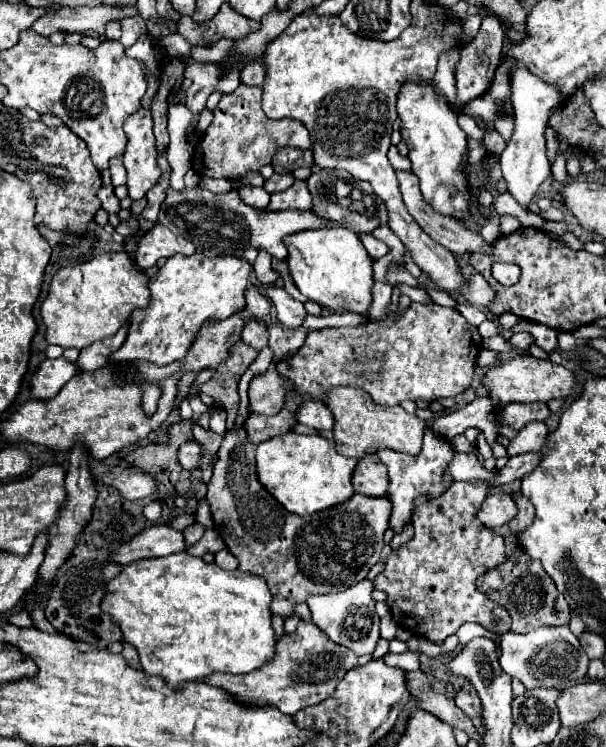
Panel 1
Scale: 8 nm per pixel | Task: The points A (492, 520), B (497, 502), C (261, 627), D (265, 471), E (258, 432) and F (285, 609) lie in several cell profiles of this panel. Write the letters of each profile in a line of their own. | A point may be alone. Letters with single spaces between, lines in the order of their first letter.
A B
C
D
E
F

